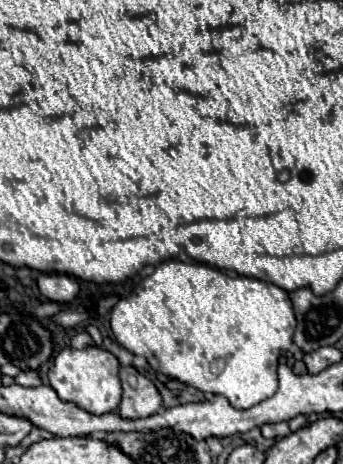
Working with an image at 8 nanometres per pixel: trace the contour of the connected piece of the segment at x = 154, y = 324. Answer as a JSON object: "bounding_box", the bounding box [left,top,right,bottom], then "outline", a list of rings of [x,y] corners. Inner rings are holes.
{"bounding_box":[110,259,296,408],"outline":[[[170,259],[158,264],[154,274],[150,274],[148,278],[142,280],[140,286],[134,288],[134,292],[126,298],[122,298],[114,308],[112,308],[112,314],[110,314],[110,326],[112,326],[112,332],[114,332],[114,338],[118,344],[122,344],[126,350],[130,350],[132,354],[138,354],[138,356],[144,356],[148,360],[148,364],[166,374],[166,376],[172,376],[200,392],[210,392],[210,394],[222,394],[230,400],[230,404],[234,408],[250,408],[266,398],[270,398],[276,388],[278,388],[278,378],[276,378],[276,366],[278,366],[278,358],[290,348],[292,344],[292,332],[296,328],[296,318],[294,318],[294,312],[292,312],[292,302],[290,302],[290,296],[286,290],[282,290],[280,286],[276,284],[268,284],[268,282],[262,282],[262,280],[256,280],[256,278],[246,278],[246,276],[228,276],[212,266],[206,266],[203,263],[180,261],[177,259]]]}

